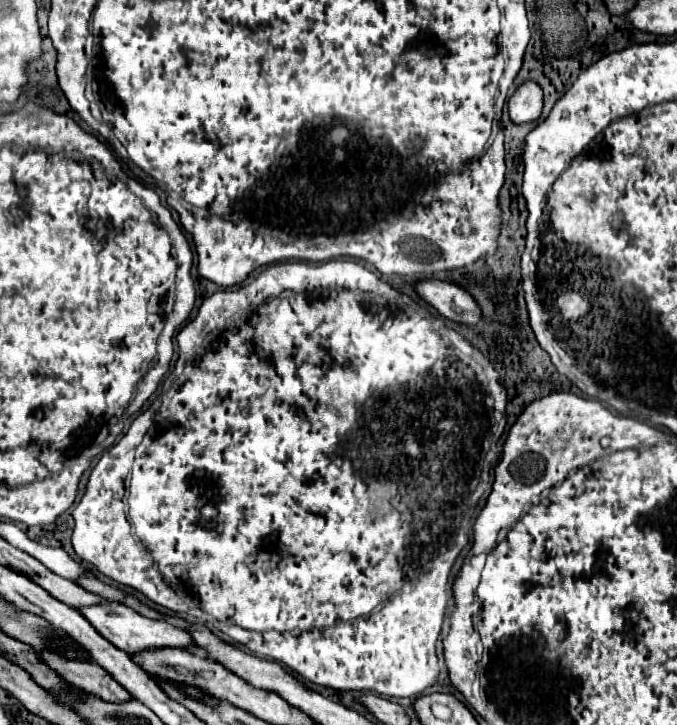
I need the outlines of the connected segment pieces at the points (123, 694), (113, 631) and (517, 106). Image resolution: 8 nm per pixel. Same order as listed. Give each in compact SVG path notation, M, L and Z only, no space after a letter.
M44 651L38 653L54 671L58 671L62 679L66 679L68 683L72 683L74 687L86 693L92 693L112 703L126 703L132 699L130 693L118 681L112 681L112 675L106 673L106 669L102 669L96 663L60 661L60 657L52 657L52 653L44 653Z
M120 603L92 605L88 609L80 609L80 613L84 613L84 617L98 629L98 633L102 637L106 637L118 649L124 649L130 655L138 655L142 651L156 651L156 649L172 647L172 649L188 651L188 653L192 653L196 657L202 657L202 659L212 659L202 647L198 647L194 643L190 633L184 633L184 629L172 629L172 625L164 625L162 621L152 621L152 619L140 617L138 613L132 613L132 609L126 609L126 605L120 605Z
M528 81L518 87L518 91L508 99L508 115L514 125L532 123L542 113L542 89Z

